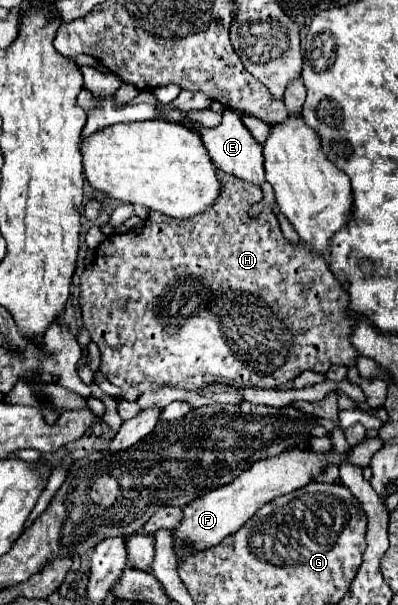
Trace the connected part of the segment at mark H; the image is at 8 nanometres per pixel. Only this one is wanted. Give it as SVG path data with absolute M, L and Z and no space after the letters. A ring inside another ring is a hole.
M221 172L219 178L223 182L223 194L217 198L217 202L213 204L211 210L207 210L199 216L193 216L189 220L173 220L173 218L165 218L165 214L151 212L147 218L147 224L141 230L109 234L95 250L95 262L85 268L85 272L81 276L81 296L79 296L79 304L83 310L83 326L91 332L91 340L99 346L99 352L101 352L101 368L99 370L111 384L115 384L119 388L133 384L139 392L155 390L159 384L171 384L173 388L181 388L181 390L197 390L211 382L225 382L225 384L233 384L239 388L247 388L247 386L277 388L277 386L293 380L295 376L299 376L303 370L327 372L327 368L333 364L341 364L341 366L355 364L357 352L349 342L349 332L353 331L354 322L346 315L350 301L349 292L333 276L325 258L321 254L317 258L315 252L311 248L307 248L305 244L291 246L283 238L277 216L271 210L263 210L257 218L249 216L249 208L253 204L261 202L261 198L263 198L261 188L247 184L245 180L225 174L225 172ZM173 284L175 284L175 306L177 306L175 308L175 326L163 326L161 312L159 312L161 300Z

